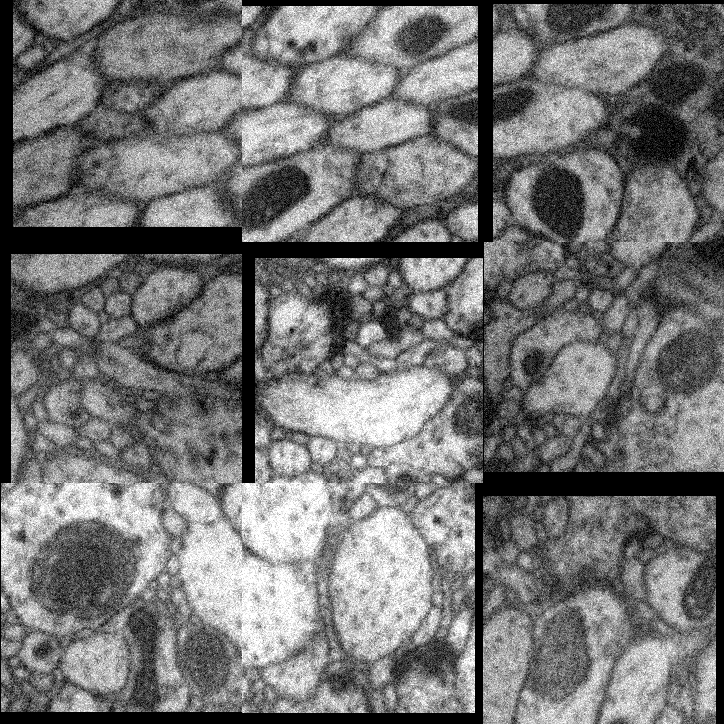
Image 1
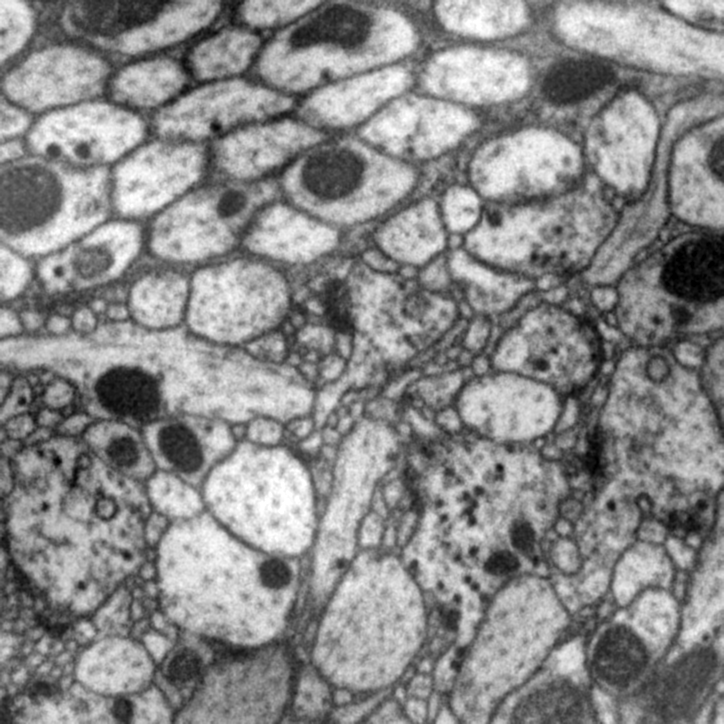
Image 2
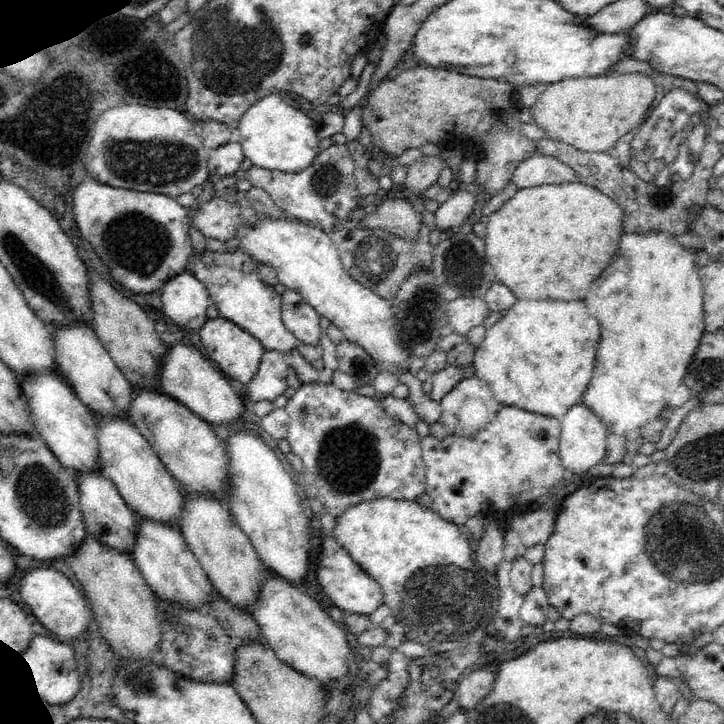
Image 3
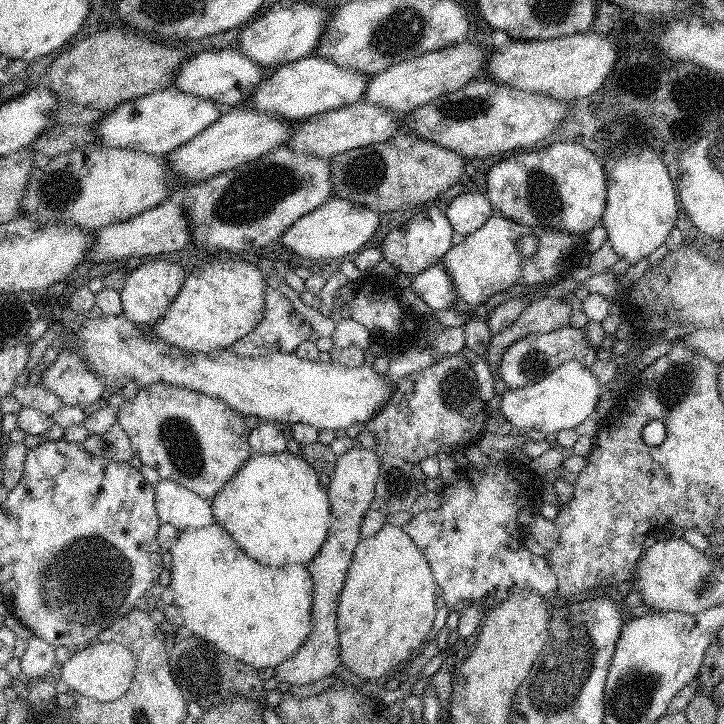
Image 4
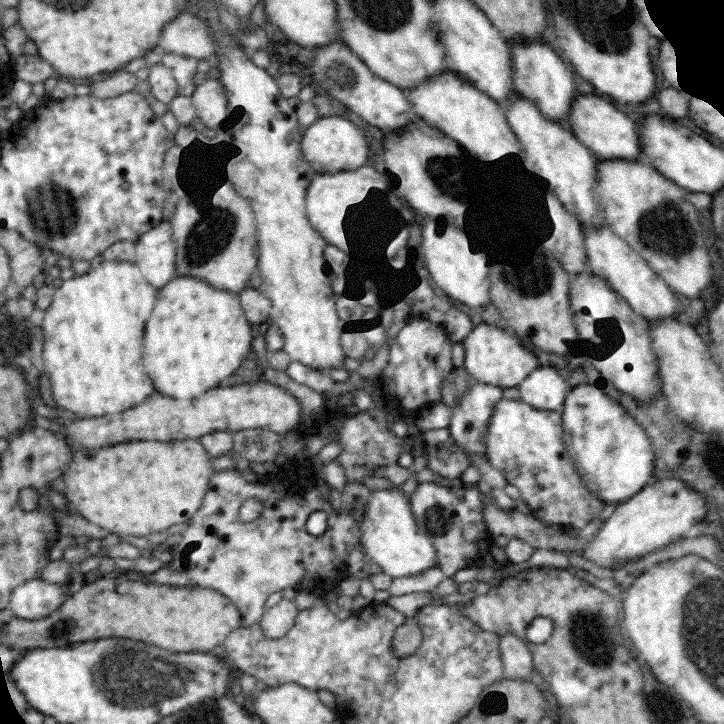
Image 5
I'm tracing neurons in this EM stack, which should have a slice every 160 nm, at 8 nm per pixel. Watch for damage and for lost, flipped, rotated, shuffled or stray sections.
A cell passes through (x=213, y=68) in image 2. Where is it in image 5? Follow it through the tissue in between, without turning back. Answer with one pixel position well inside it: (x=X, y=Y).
(x=608, y=134)

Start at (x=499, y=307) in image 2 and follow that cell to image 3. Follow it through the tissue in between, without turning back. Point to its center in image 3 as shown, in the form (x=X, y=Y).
(x=268, y=382)

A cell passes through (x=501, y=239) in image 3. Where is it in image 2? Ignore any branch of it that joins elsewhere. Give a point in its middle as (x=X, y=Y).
(x=374, y=627)

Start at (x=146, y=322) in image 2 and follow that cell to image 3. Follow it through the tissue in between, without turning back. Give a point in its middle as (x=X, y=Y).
(x=350, y=587)

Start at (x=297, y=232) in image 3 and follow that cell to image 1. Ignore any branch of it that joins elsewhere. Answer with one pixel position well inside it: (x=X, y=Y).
(x=380, y=413)

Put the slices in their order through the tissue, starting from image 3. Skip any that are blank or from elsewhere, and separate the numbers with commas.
3, 1, 4, 5, 2

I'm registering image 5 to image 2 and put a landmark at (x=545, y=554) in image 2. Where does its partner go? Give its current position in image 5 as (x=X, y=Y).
(x=267, y=609)

